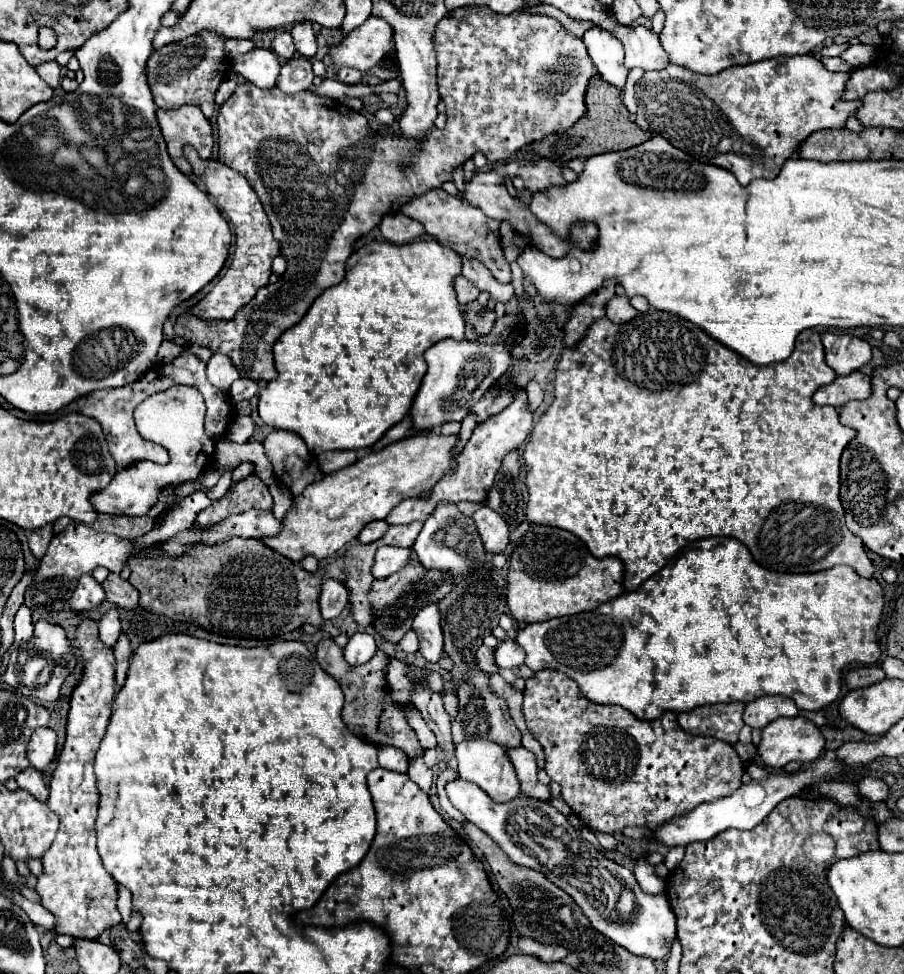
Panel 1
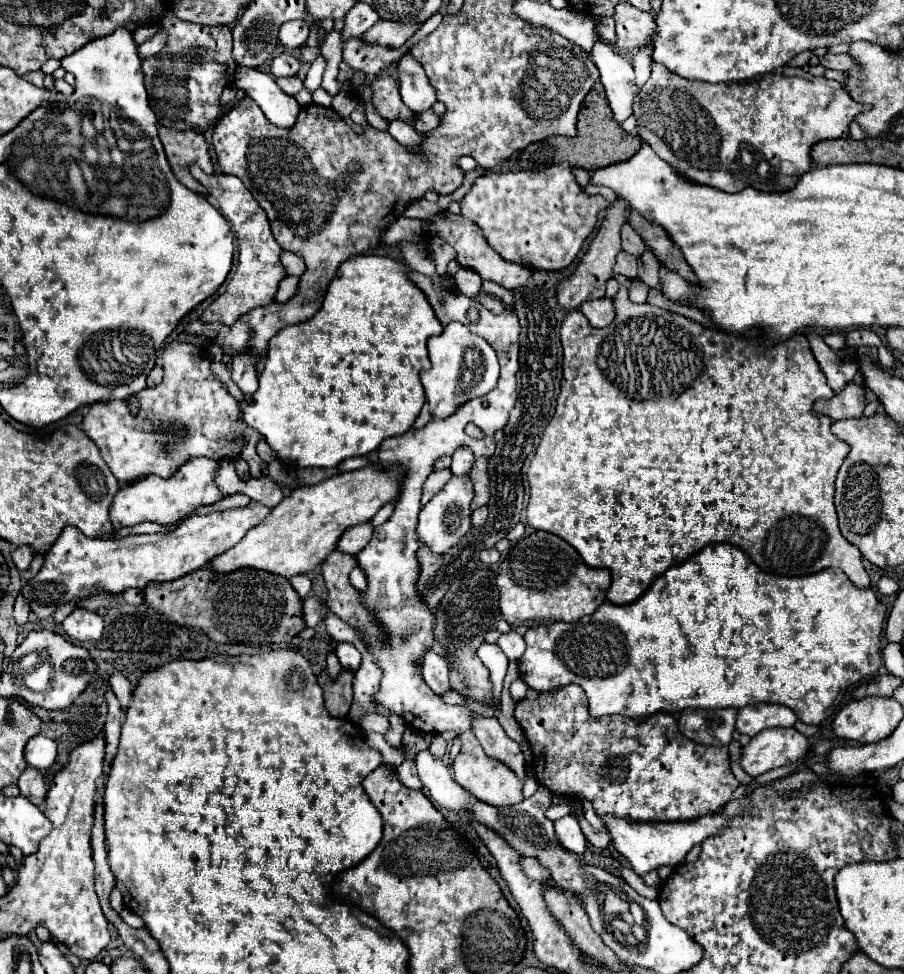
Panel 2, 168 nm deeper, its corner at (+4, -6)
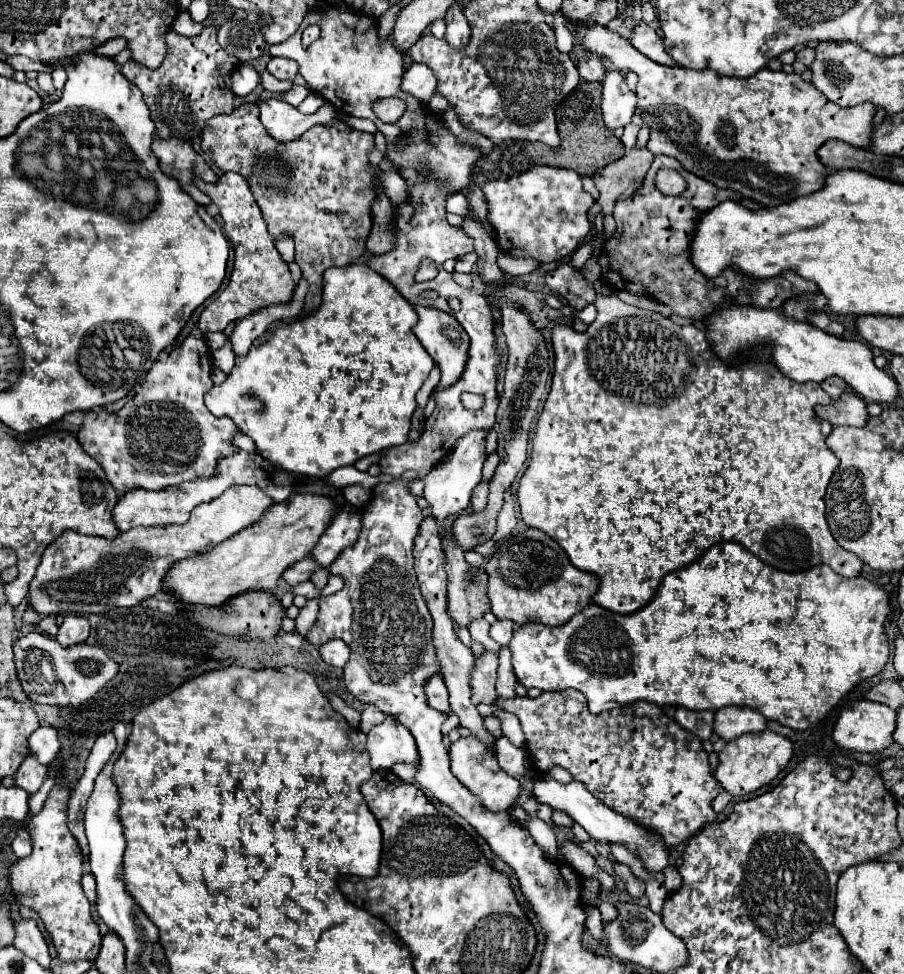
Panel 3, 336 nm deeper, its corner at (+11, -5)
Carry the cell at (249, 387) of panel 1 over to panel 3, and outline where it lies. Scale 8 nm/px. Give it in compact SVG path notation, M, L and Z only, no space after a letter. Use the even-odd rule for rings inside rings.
M300 278L296 292L294 292L294 300L288 304L276 304L276 306L268 306L256 314L250 314L248 318L242 318L232 334L232 344L234 344L234 354L248 354L252 342L262 336L266 332L266 328L272 322L278 320L294 320L304 306L304 296L308 290L308 282L304 278Z

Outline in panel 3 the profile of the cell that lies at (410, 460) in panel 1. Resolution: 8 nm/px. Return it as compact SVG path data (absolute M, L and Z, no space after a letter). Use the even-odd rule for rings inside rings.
M292 494L288 502L274 504L268 514L264 514L260 524L224 540L206 554L174 562L164 576L162 590L184 604L216 608L244 592L270 592L292 562L300 562L302 558L310 556L312 546L316 546L336 512L338 506L330 498L316 494Z

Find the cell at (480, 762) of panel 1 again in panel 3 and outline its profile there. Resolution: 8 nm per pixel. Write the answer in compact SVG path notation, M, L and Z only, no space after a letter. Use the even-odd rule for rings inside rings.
M470 736L470 738L460 738L456 742L450 744L450 758L452 758L452 774L472 792L476 794L484 806L492 812L506 812L510 810L520 794L520 782L506 774L500 766L498 760L492 752L492 748L484 746L484 742L480 742L478 738Z

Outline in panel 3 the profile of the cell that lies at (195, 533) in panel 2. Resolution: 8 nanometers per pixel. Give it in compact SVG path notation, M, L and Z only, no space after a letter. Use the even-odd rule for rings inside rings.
M232 486L212 502L196 506L192 510L190 520L184 526L180 524L180 526L160 526L160 528L132 528L128 532L118 534L114 540L106 540L100 536L84 536L68 530L46 548L42 562L36 570L36 576L30 584L30 604L42 616L102 614L112 608L132 608L142 600L160 592L160 578L164 578L164 570L168 570L172 562L212 550L214 546L228 540L230 536L260 522L264 512L272 504L274 500L256 486Z

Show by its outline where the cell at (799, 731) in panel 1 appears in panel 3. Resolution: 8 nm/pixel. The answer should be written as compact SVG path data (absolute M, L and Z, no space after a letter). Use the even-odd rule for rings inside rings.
M770 730L744 734L730 740L718 752L718 768L714 770L714 778L732 798L744 798L750 792L768 786L786 768L790 758L792 758L792 742L788 738Z

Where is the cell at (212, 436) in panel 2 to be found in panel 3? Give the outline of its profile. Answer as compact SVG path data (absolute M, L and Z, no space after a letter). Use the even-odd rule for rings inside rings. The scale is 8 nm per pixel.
M188 336L166 360L154 362L132 400L116 414L88 412L78 432L78 442L106 472L108 482L120 494L144 488L166 490L196 478L210 478L222 456L234 454L232 436L238 432L232 420L216 418L204 406L204 394L212 386L210 350L202 338Z

